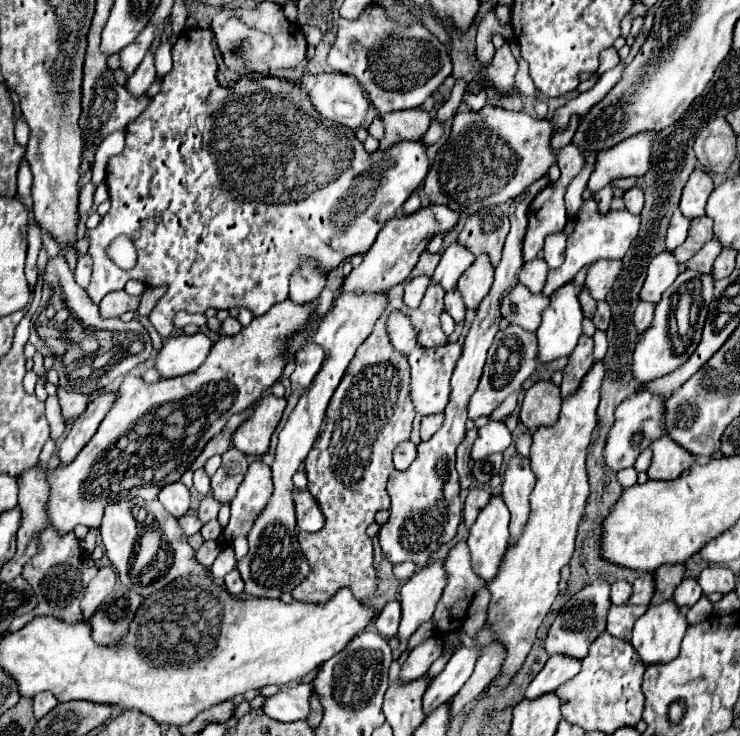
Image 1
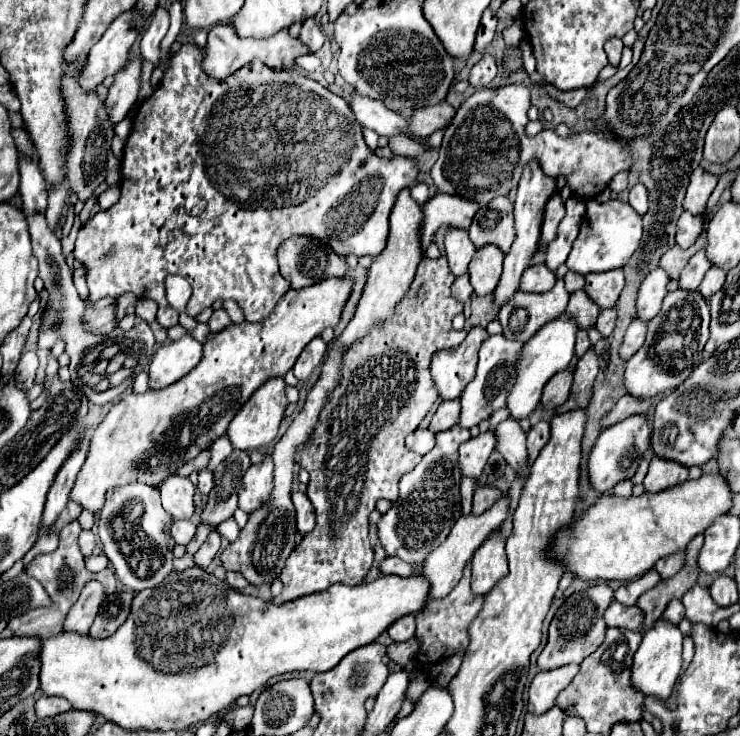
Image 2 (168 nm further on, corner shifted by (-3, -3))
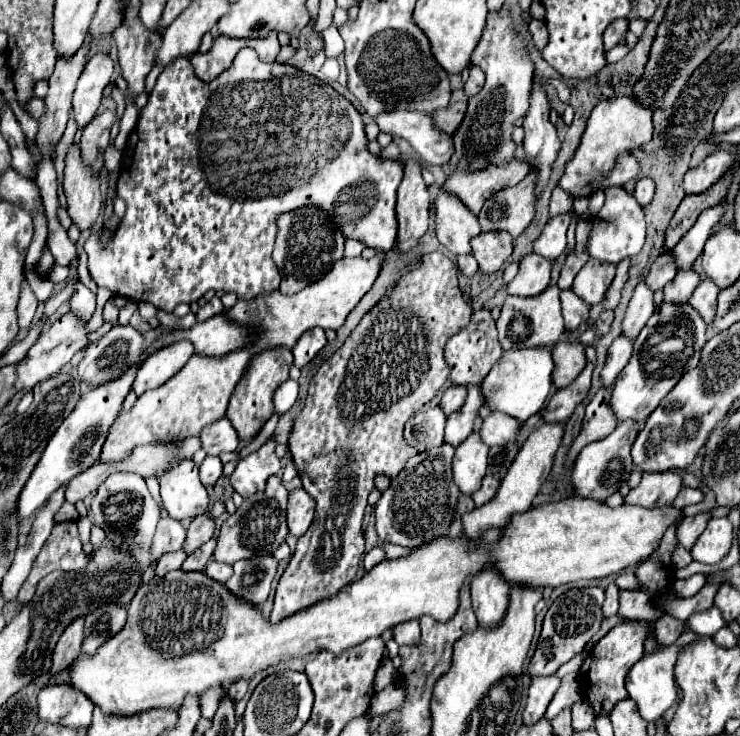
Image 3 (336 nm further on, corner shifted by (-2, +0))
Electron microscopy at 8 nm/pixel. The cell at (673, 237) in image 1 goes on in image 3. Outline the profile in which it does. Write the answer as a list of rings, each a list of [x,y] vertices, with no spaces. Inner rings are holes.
[[[724,202],[704,210],[694,222],[694,226],[680,240],[680,244],[674,246],[674,260],[678,268],[692,268],[694,260],[702,254],[702,248],[712,234],[712,226],[722,218],[722,212],[724,212]]]

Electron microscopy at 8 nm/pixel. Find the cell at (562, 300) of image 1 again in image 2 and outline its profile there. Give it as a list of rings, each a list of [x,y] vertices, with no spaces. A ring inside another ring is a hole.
[[[561,315],[559,319],[553,319],[553,323],[547,323],[545,327],[541,327],[537,331],[535,337],[531,337],[523,349],[521,349],[521,359],[515,365],[517,369],[517,377],[513,383],[513,389],[507,395],[507,409],[511,413],[513,419],[523,419],[529,417],[539,401],[541,401],[541,393],[545,383],[557,373],[563,371],[563,367],[569,365],[573,351],[575,351],[575,333],[577,333],[577,325],[573,319],[567,319],[567,315]]]

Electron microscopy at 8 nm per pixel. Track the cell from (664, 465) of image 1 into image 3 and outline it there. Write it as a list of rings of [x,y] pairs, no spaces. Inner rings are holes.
[[[648,472],[642,476],[642,482],[634,490],[630,490],[624,502],[654,508],[672,502],[680,490],[682,490],[680,472]]]

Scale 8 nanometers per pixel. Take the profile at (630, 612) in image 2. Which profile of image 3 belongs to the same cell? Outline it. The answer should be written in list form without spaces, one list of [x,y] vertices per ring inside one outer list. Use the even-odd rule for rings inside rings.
[[[610,584],[608,588],[606,588],[606,600],[604,600],[604,606],[602,606],[602,610],[604,610],[604,616],[606,618],[610,618],[610,616],[614,616],[614,614],[618,614],[618,586],[616,584]]]

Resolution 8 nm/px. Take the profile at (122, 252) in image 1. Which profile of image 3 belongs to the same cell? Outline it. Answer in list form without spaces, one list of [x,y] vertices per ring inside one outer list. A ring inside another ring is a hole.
[[[76,282],[76,290],[70,298],[70,308],[82,318],[82,320],[90,320],[90,316],[96,310],[96,296],[82,284]]]

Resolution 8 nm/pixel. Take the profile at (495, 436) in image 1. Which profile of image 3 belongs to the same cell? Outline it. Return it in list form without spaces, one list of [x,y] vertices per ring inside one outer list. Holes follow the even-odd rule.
[[[472,432],[466,438],[466,442],[462,442],[456,448],[452,470],[454,470],[454,482],[458,484],[462,494],[472,494],[478,490],[488,468],[486,456],[488,446],[482,444],[482,438],[476,432]]]

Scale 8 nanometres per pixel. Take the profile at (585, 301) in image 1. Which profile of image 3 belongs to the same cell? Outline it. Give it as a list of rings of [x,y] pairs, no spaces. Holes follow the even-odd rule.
[[[564,290],[560,294],[560,300],[562,300],[562,316],[564,316],[566,330],[578,328],[588,320],[590,306],[582,298],[578,298],[572,290]]]

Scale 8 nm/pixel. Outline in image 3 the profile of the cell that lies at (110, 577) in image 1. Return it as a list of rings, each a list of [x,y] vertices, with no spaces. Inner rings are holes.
[[[78,616],[68,624],[68,628],[62,632],[54,648],[54,654],[52,654],[54,662],[50,668],[52,674],[66,670],[72,664],[72,660],[76,660],[76,656],[80,654],[82,640],[84,640],[84,616]]]

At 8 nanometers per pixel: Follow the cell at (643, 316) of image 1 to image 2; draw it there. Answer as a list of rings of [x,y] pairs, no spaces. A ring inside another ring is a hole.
[[[635,319],[635,321],[629,325],[629,329],[627,329],[625,337],[623,337],[623,343],[621,343],[621,347],[619,347],[619,357],[621,357],[623,361],[627,361],[629,357],[633,357],[633,355],[639,351],[639,347],[641,347],[643,341],[645,341],[645,333],[647,333],[647,323],[643,323],[641,319]]]

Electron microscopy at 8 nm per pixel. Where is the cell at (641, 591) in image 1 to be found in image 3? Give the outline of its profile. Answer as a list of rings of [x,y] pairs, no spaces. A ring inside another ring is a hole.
[[[698,514],[694,516],[692,520],[682,520],[678,530],[676,530],[676,538],[678,538],[678,544],[684,546],[686,550],[692,550],[694,542],[698,540],[698,536],[704,532],[706,528],[706,522],[708,522],[710,514]]]

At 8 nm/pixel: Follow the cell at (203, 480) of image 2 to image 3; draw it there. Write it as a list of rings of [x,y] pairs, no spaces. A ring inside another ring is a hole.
[[[206,456],[206,460],[200,466],[200,480],[208,488],[212,486],[222,474],[222,462],[218,456]]]

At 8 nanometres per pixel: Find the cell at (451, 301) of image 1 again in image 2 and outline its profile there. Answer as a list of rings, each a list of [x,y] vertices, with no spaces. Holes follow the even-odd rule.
[[[469,273],[455,277],[455,281],[453,281],[453,297],[455,297],[457,301],[465,303],[471,295],[473,295],[473,287],[471,287],[471,283],[469,283]]]

